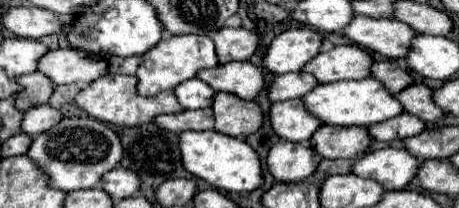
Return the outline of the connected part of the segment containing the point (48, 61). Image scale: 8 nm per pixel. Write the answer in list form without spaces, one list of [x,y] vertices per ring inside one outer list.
[[[72,48],[50,50],[38,60],[38,72],[42,72],[56,84],[88,84],[100,78],[104,70],[104,60],[96,60],[96,56],[84,56],[82,52],[76,52]]]

